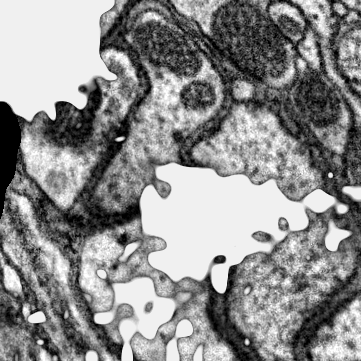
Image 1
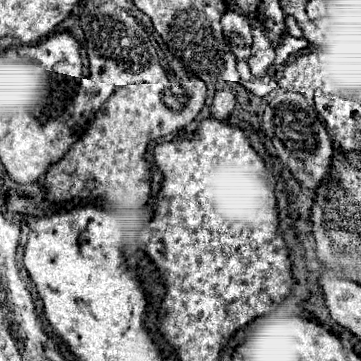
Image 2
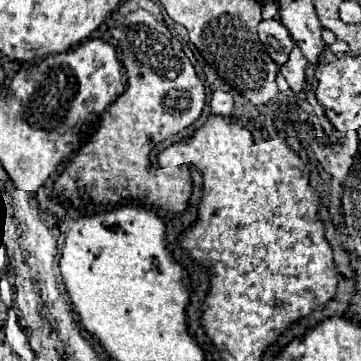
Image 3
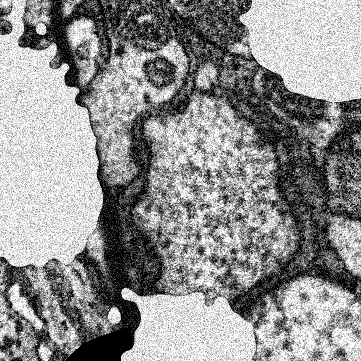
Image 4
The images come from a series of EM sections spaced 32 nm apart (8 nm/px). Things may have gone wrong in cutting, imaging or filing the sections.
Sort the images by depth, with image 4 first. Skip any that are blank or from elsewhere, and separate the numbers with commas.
4, 2, 3, 1

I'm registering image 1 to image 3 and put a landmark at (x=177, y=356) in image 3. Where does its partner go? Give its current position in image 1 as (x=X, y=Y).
(x=208, y=355)

